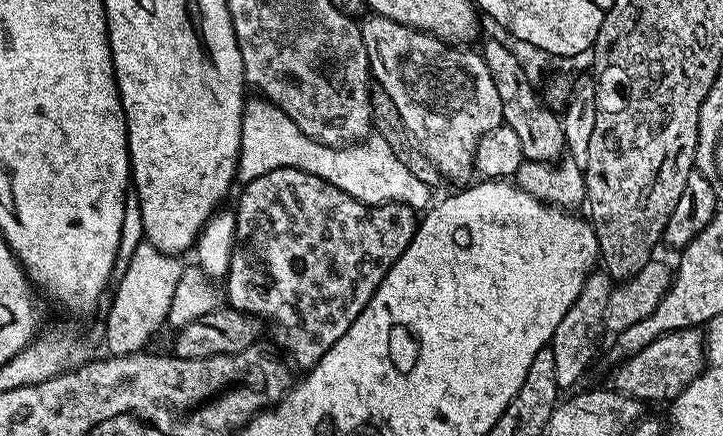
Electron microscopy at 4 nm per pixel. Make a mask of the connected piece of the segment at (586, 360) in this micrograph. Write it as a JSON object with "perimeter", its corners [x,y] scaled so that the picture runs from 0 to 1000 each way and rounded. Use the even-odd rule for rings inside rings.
{"perimeter":[[[820,619],[813,631],[811,647],[805,656],[805,670],[793,697],[786,700],[783,729],[772,739],[772,757],[766,757],[763,768],[762,800],[766,812],[766,867],[770,892],[795,892],[802,869],[808,862],[808,851],[819,835],[819,823],[824,817],[824,778],[830,761],[837,759],[835,722],[838,720],[838,693],[844,683],[849,644],[840,622]]]}

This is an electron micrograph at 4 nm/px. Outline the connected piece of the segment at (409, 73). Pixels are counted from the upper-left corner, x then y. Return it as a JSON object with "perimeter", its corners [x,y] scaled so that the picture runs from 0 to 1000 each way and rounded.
{"perimeter":[[[509,32],[497,48],[497,57],[498,76],[501,78],[501,96],[506,106],[509,151],[513,172],[517,177],[523,200],[528,206],[534,206],[534,216],[539,216],[539,225],[545,232],[545,243],[550,243],[550,261],[556,261],[556,280],[562,280],[562,298],[570,310],[570,319],[574,321],[575,333],[589,353],[589,362],[595,362],[595,372],[600,372],[600,381],[615,415],[627,413],[631,427],[651,415],[656,404],[656,388],[653,381],[656,372],[656,344],[661,335],[667,307],[675,307],[683,300],[690,284],[697,282],[694,225],[689,225],[689,197],[683,197],[683,179],[678,179],[678,161],[672,151],[668,126],[665,126],[663,117],[651,119],[651,108],[632,106],[629,99],[618,92],[609,92],[604,83],[598,80],[596,73],[581,73],[575,64],[564,64],[559,55],[545,50],[538,37]]]}

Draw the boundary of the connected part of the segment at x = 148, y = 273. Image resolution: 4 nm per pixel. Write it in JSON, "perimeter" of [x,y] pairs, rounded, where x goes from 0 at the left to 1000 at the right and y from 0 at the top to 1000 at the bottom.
{"perimeter":[[[198,555],[192,560],[188,573],[185,573],[184,589],[180,592],[180,606],[174,615],[174,624],[169,628],[166,640],[162,640],[158,651],[158,661],[160,654],[160,672],[155,679],[155,700],[149,706],[149,727],[144,734],[144,771],[141,761],[141,784],[144,775],[144,789],[149,796],[148,805],[154,810],[156,817],[178,817],[180,812],[185,812],[187,807],[201,805],[206,794],[205,787],[210,780],[210,768],[214,766],[216,759],[223,750],[224,755],[232,741],[232,720],[235,716],[235,690],[241,683],[241,663],[246,658],[246,638],[252,638],[252,628],[254,626],[257,606],[256,599],[252,601],[249,587],[237,587],[232,578],[225,578],[224,573],[219,573],[219,564],[213,564],[212,560],[206,560],[203,555]]]}

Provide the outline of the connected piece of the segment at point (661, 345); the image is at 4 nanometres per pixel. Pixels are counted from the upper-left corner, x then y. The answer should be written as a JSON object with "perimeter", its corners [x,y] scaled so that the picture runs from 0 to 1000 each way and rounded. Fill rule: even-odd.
{"perimeter":[[[968,752],[932,757],[905,775],[899,794],[882,803],[869,826],[859,826],[851,837],[852,856],[846,862],[845,888],[862,908],[874,908],[878,917],[920,917],[928,922],[960,867],[965,867],[976,833],[976,771]]]}

